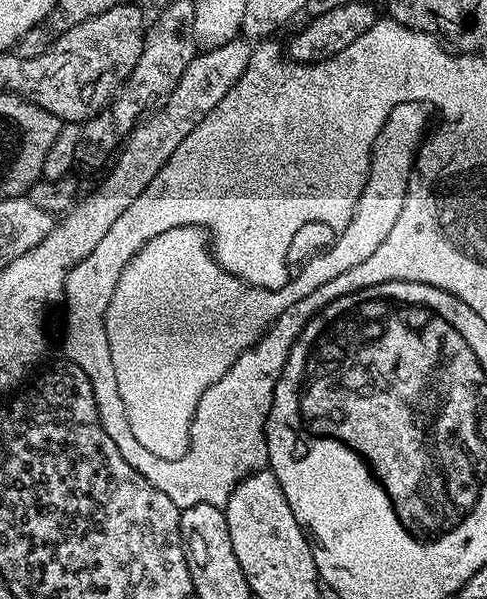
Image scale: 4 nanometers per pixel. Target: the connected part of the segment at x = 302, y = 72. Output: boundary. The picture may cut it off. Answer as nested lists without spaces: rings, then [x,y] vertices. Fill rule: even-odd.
[[[389,17],[378,19],[374,27],[364,32],[359,39],[354,39],[346,51],[338,51],[325,61],[301,63],[289,59],[282,52],[282,45],[276,39],[264,39],[253,48],[252,58],[242,71],[242,79],[226,91],[226,99],[178,143],[178,151],[166,159],[166,163],[150,179],[150,187],[118,215],[118,220],[106,231],[98,247],[86,255],[68,272],[64,284],[62,305],[68,310],[64,313],[64,357],[72,361],[90,379],[94,389],[94,399],[98,415],[106,435],[114,439],[114,447],[122,451],[122,459],[138,471],[158,491],[164,492],[180,510],[194,507],[198,503],[210,503],[221,507],[228,504],[234,487],[242,479],[268,464],[268,444],[264,428],[268,422],[272,400],[280,373],[290,359],[290,351],[302,331],[312,320],[327,307],[328,297],[318,297],[318,301],[296,303],[296,311],[282,311],[278,323],[268,328],[265,336],[259,337],[254,344],[202,395],[196,408],[196,414],[190,427],[188,450],[182,459],[167,461],[150,455],[134,439],[130,423],[126,419],[126,407],[114,379],[114,359],[110,359],[110,343],[106,339],[104,312],[108,310],[114,287],[122,275],[124,265],[154,235],[170,231],[183,225],[199,225],[210,234],[212,256],[227,273],[242,279],[248,285],[263,289],[281,289],[290,276],[288,252],[292,249],[292,240],[307,225],[325,225],[328,229],[345,229],[356,210],[360,186],[363,185],[364,172],[367,169],[368,146],[377,126],[384,119],[385,111],[396,103],[392,89],[384,89],[384,73],[396,73],[396,45],[420,45],[420,41],[437,41],[426,32],[414,31]]]

